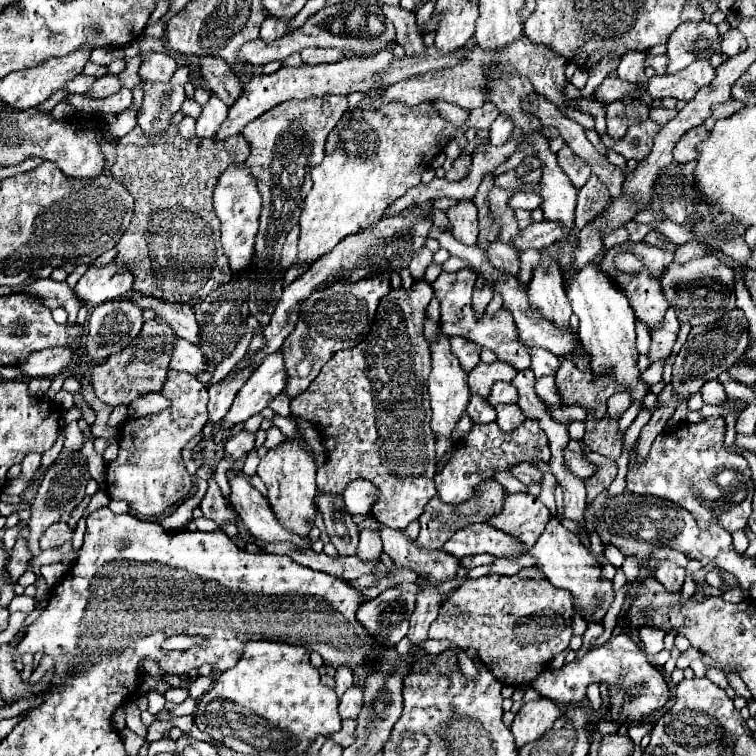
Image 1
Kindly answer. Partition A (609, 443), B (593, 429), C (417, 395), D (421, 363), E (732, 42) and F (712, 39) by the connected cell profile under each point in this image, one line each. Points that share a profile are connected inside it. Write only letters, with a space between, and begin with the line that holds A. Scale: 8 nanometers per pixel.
A B
C D
E
F

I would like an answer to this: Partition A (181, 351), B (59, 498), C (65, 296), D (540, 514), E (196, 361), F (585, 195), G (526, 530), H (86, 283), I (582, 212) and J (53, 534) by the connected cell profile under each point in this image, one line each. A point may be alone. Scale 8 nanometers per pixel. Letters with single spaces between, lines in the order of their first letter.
A E
B
C
D G
F I
H
J

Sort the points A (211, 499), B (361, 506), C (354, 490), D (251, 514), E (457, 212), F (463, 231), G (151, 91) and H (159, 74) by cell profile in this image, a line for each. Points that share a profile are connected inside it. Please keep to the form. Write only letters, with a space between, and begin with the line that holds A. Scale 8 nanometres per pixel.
A
B C
D
E F
G
H

